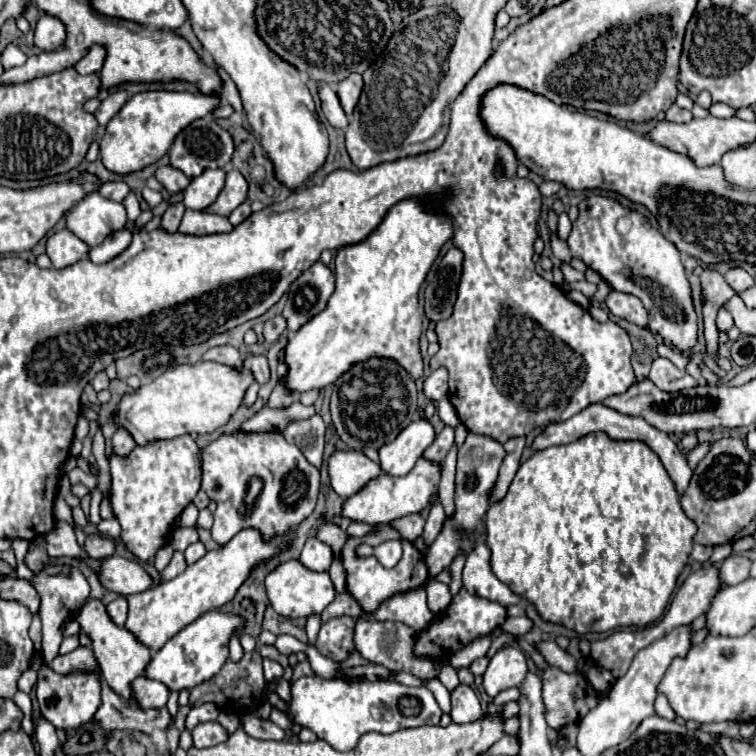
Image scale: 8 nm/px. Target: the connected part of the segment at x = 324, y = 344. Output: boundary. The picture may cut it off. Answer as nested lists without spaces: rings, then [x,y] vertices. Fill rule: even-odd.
[[[445,192],[443,196],[409,196],[391,206],[381,224],[365,240],[339,248],[335,256],[337,288],[333,296],[329,298],[325,310],[303,324],[285,346],[285,362],[289,366],[285,380],[287,388],[295,392],[325,388],[327,384],[333,384],[343,372],[347,372],[351,364],[367,360],[371,356],[397,360],[415,380],[423,376],[425,366],[419,348],[423,326],[417,296],[431,264],[439,256],[441,246],[453,236],[453,216],[443,212],[439,206],[433,206],[435,198],[437,202],[447,202],[451,200],[451,192]]]

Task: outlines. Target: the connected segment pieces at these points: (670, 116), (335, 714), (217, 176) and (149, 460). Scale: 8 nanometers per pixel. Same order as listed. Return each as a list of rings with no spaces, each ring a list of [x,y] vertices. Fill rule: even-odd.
[[[673,104],[673,106],[665,112],[665,118],[669,120],[669,122],[683,124],[683,122],[689,122],[693,116],[691,116],[689,110],[683,110],[683,108],[679,108],[677,104]]]
[[[299,678],[291,682],[291,718],[303,728],[311,728],[335,750],[353,750],[365,732],[391,734],[401,728],[439,724],[441,708],[433,692],[417,690],[395,680],[353,680],[353,678]]]
[[[205,170],[201,176],[193,178],[185,188],[183,204],[189,210],[205,210],[213,200],[217,200],[221,188],[225,186],[225,170]]]
[[[191,434],[135,446],[129,456],[109,456],[109,502],[121,524],[121,540],[141,562],[153,564],[159,548],[169,542],[183,508],[201,488],[201,448]]]

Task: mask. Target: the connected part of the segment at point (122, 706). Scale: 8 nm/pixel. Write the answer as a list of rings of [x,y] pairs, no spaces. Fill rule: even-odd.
[[[101,678],[101,706],[95,712],[95,722],[103,730],[139,730],[145,734],[151,734],[155,728],[165,730],[169,724],[169,712],[167,708],[161,710],[143,710],[137,712],[129,708],[121,696],[117,696]]]

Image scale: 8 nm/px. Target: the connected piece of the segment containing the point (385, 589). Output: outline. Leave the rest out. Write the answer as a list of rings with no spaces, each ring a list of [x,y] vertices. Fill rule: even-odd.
[[[389,524],[379,526],[375,532],[365,534],[365,536],[361,536],[361,538],[349,538],[349,540],[345,542],[345,546],[343,546],[341,562],[343,562],[345,570],[347,570],[347,590],[349,590],[349,594],[361,604],[361,608],[363,608],[365,612],[377,610],[377,606],[379,606],[383,600],[391,598],[393,594],[399,594],[399,592],[405,592],[405,590],[411,590],[411,588],[419,588],[423,582],[427,582],[427,568],[425,568],[425,558],[423,558],[423,554],[421,554],[409,540],[401,538],[401,534],[399,534],[395,528],[391,528]],[[387,540],[401,540],[401,544],[403,544],[403,558],[399,560],[397,566],[393,566],[393,568],[383,568],[375,556],[355,558],[355,552],[353,552],[355,546],[359,546],[359,544],[379,546],[379,544],[383,544],[383,542],[387,542]]]

